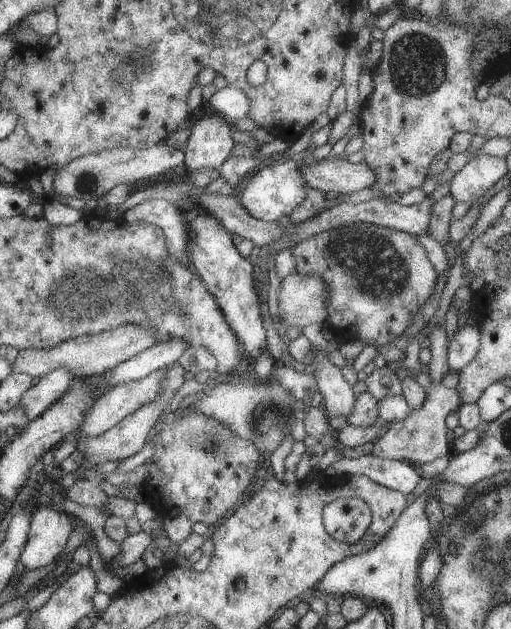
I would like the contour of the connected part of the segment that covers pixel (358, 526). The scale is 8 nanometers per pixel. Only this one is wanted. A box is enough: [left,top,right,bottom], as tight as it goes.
[323,497,371,544]

